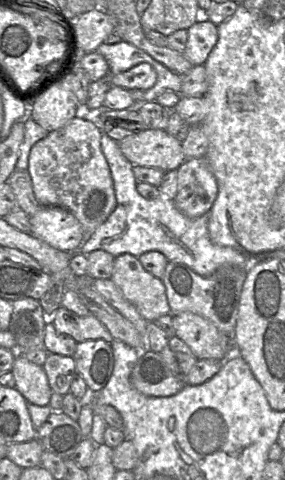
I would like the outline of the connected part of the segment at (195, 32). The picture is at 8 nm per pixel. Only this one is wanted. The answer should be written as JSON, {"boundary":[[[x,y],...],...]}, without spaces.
{"boundary":[[[202,17],[188,29],[188,39],[183,52],[193,65],[204,65],[210,52],[218,41],[218,27]]]}

